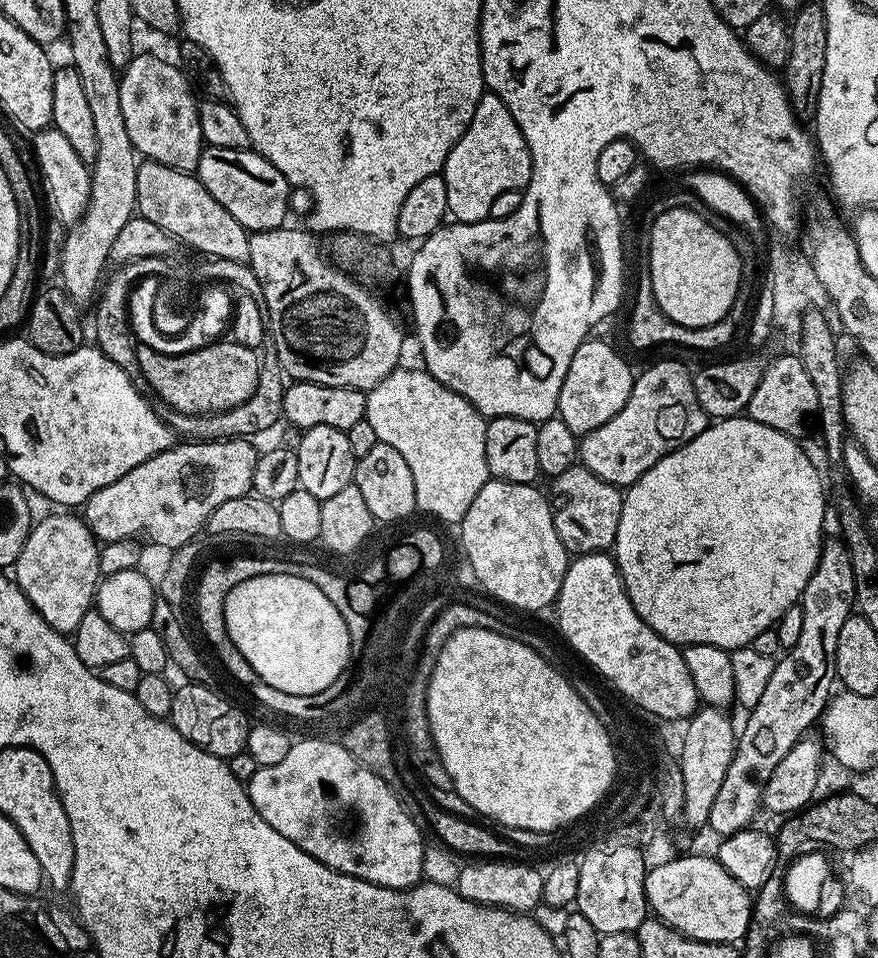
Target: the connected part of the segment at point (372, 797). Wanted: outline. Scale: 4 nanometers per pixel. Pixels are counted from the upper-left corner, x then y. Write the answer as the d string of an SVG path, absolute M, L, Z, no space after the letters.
M299 740L293 743L290 754L282 762L265 768L257 767L254 778L246 782L248 797L262 814L262 818L282 838L290 838L310 858L322 862L327 868L377 884L379 888L409 889L421 883L422 854L426 839L420 833L418 825L412 821L410 813L404 809L397 793L378 774L366 770L353 756L344 749L343 743L332 740Z

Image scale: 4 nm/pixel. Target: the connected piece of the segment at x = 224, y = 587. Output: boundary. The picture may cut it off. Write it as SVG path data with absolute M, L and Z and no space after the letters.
M252 554L251 556L232 556L229 560L212 560L204 568L204 573L200 576L200 581L196 584L196 620L200 623L200 632L204 636L209 636L214 643L220 648L226 648L228 652L224 652L220 656L220 664L237 680L240 684L248 684L248 686L257 683L254 670L250 666L250 662L246 662L246 658L242 658L242 654L232 648L232 639L226 630L226 618L224 617L224 600L230 594L230 590L234 590L234 586L238 586L242 582L246 582L255 576L265 576L266 574L276 574L276 568L292 568L296 562L292 558L280 558L276 564L260 564L264 558L260 554Z

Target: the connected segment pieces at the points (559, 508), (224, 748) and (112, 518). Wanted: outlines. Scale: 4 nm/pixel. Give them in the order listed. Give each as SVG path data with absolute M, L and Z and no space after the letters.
M577 462L570 470L551 481L550 503L554 530L562 546L573 557L591 552L608 552L616 543L618 518L622 518L624 492L619 487L598 478L590 469Z
M184 682L174 691L170 722L194 746L206 750L212 756L227 758L245 751L248 747L250 720L236 704L215 692L215 687Z
M248 438L231 440L205 440L192 444L173 443L171 448L152 456L146 462L134 466L118 482L102 486L82 506L82 518L88 529L96 535L97 541L109 544L119 540L136 540L145 536L167 550L175 550L197 539L205 531L210 514L230 498L242 498L252 492L252 479L258 448Z

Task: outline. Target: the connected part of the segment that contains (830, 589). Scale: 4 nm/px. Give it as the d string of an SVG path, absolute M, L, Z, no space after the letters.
M825 539L816 572L810 578L800 604L802 630L798 633L798 642L776 660L774 674L770 674L770 682L766 682L758 706L747 713L748 721L744 729L739 729L733 760L710 809L707 827L713 828L717 837L734 834L755 821L752 819L756 811L761 811L764 787L770 782L770 774L774 774L774 766L790 754L793 746L807 733L804 731L823 717L834 692L832 684L837 683L838 633L846 618L853 615L855 602L850 554L843 540Z

